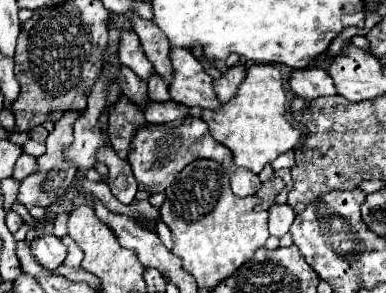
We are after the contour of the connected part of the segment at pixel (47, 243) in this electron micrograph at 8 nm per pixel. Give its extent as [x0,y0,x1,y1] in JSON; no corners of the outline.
[30,235,66,269]

